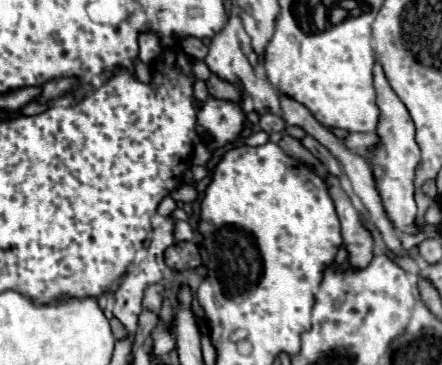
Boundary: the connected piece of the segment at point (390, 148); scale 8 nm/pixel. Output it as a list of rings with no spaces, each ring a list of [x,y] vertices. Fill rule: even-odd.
[[[374,67],[374,87],[378,95],[378,107],[380,107],[380,123],[378,123],[378,135],[382,139],[380,151],[372,157],[374,163],[374,177],[376,187],[382,193],[384,207],[388,211],[388,217],[396,225],[396,229],[412,233],[416,231],[414,219],[416,219],[416,203],[414,203],[414,169],[420,161],[420,149],[414,141],[414,123],[404,107],[404,103],[398,99],[398,95],[388,87],[388,81],[384,79],[382,67]]]

